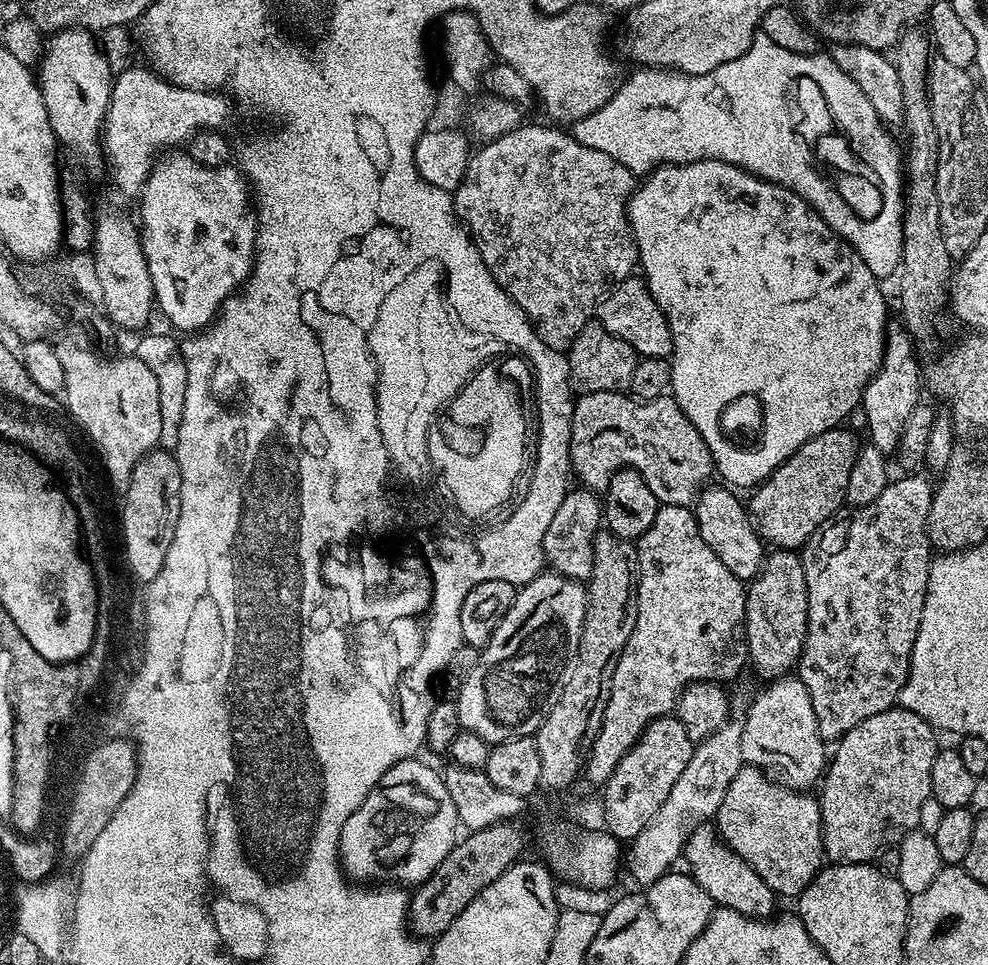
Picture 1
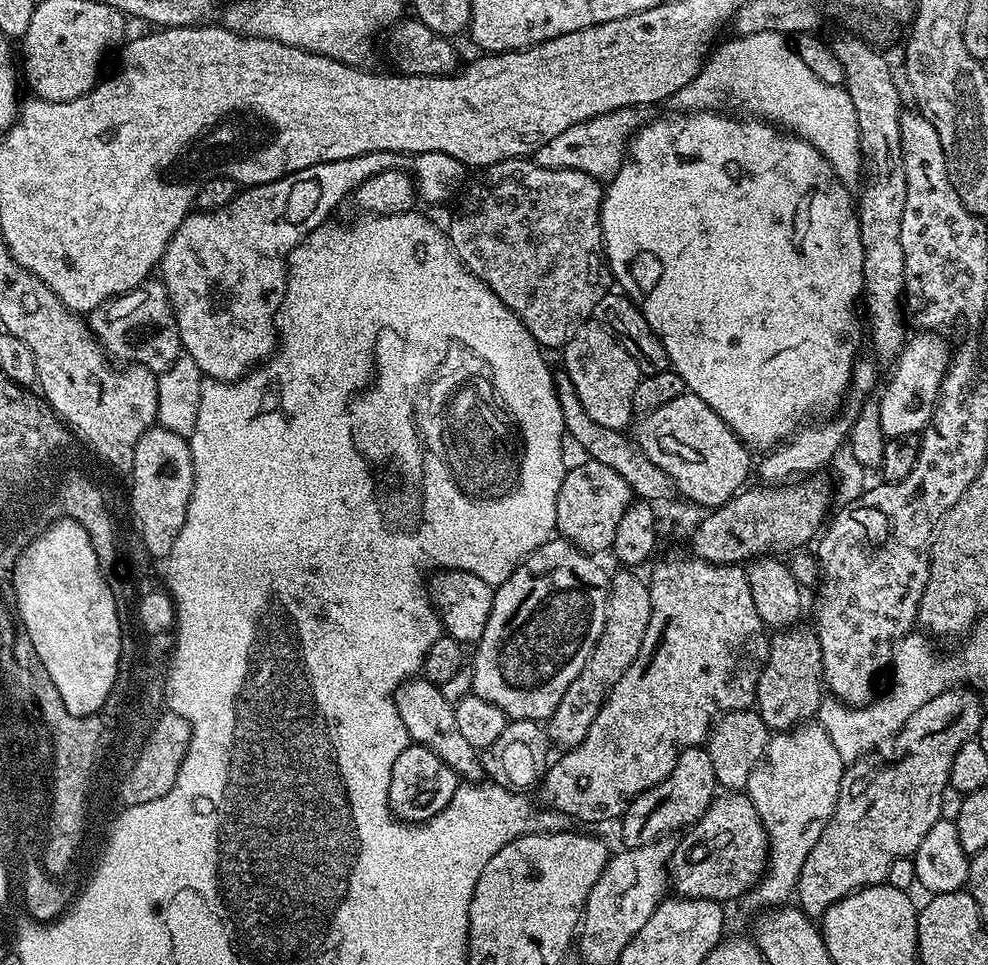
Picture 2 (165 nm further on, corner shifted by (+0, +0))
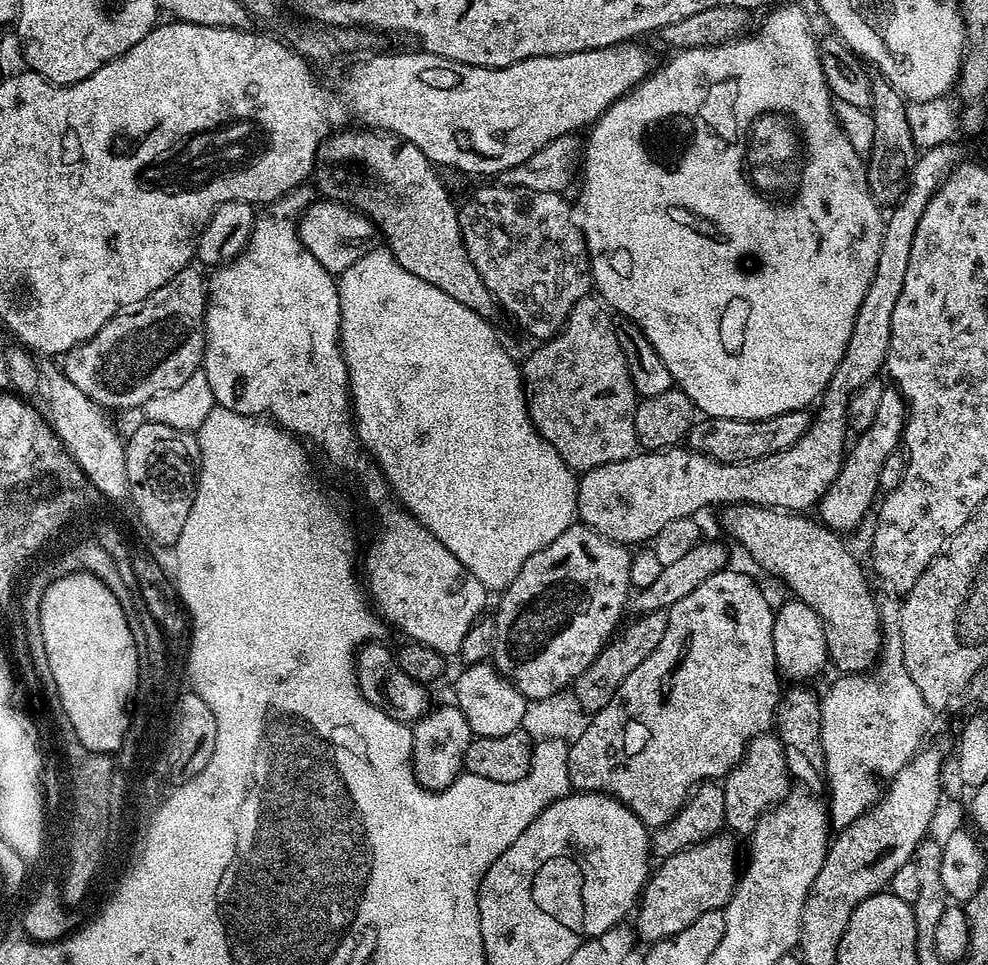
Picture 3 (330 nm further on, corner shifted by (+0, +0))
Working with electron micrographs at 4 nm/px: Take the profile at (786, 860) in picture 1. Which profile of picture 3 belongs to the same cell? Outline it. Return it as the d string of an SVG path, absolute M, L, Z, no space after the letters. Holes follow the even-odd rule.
M721 834L711 836L709 840L704 840L700 844L690 846L670 858L659 861L660 869L653 871L649 875L647 884L644 885L643 892L639 893L640 909L636 912L636 924L634 932L647 942L665 940L698 922L702 914L707 912L718 912L728 907L728 900L732 893L736 891L738 879L738 864L736 868L736 841L737 837L732 834Z

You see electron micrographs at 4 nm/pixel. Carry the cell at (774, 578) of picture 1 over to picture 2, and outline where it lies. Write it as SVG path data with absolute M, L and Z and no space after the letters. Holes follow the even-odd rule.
M791 628L769 639L767 658L756 691L756 711L772 732L788 731L807 723L818 713L824 699L821 644L813 631Z

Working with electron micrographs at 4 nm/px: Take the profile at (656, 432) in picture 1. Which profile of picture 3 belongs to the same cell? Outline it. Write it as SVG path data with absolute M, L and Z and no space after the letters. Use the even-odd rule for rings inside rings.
M807 411L787 412L761 420L735 420L734 418L701 419L701 424L693 423L686 433L687 447L704 452L715 460L727 464L737 464L743 460L757 460L763 456L774 454L778 450L786 450L792 446L808 430L810 416Z

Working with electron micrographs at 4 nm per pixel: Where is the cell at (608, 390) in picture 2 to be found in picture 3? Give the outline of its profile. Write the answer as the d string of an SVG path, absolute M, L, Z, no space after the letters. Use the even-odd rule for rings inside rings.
M595 295L583 296L574 302L570 314L564 319L563 328L522 360L524 396L528 400L528 416L536 426L536 433L558 450L564 465L576 474L625 460L638 448L634 428L638 397L626 370L626 358L622 358L622 346L618 346L618 338L614 335L613 319L613 313Z

